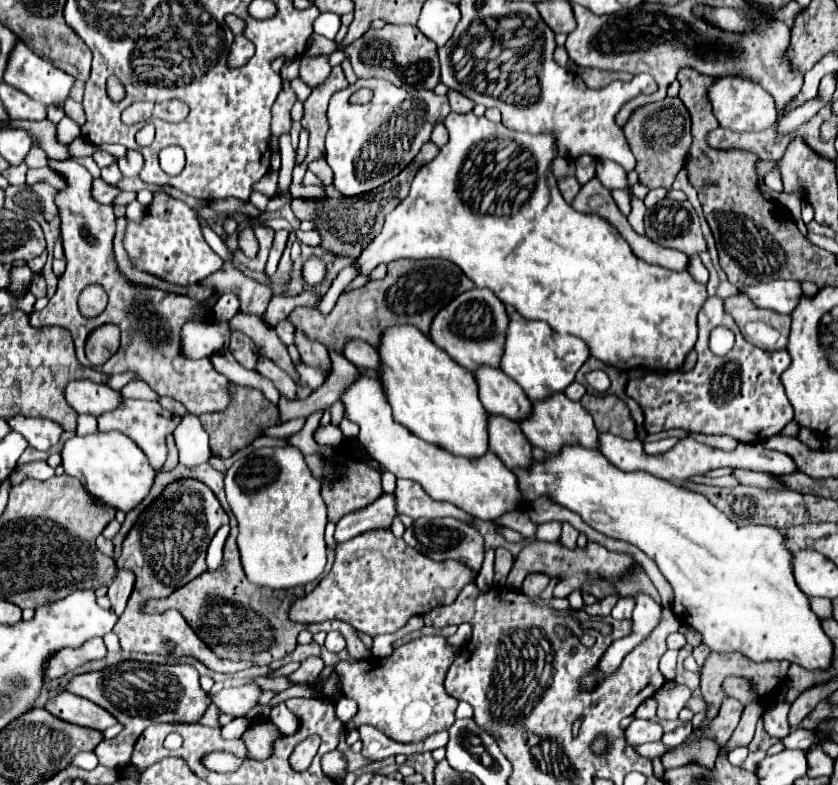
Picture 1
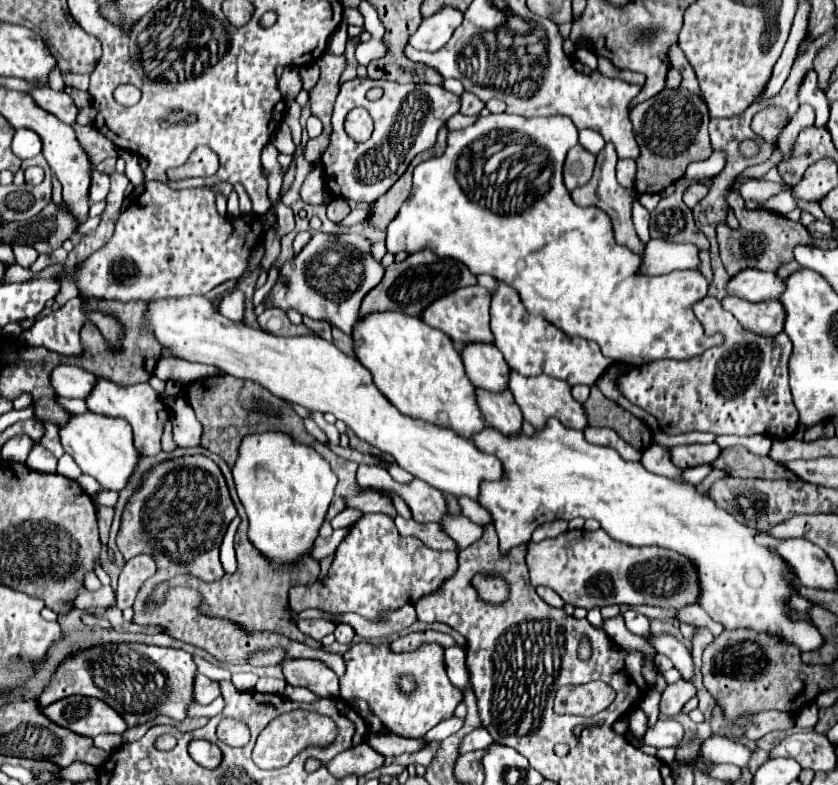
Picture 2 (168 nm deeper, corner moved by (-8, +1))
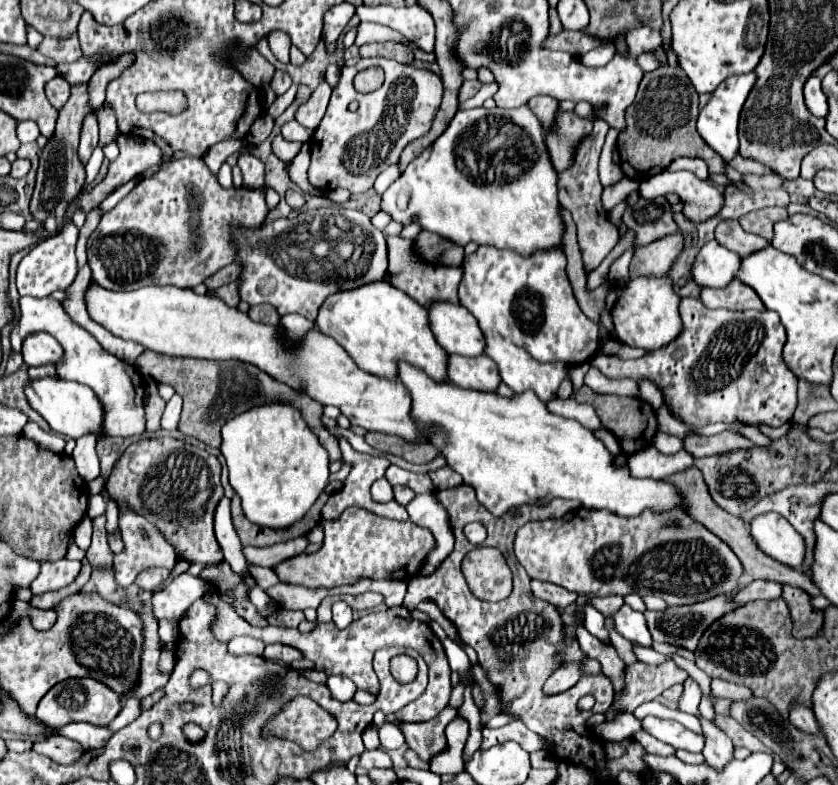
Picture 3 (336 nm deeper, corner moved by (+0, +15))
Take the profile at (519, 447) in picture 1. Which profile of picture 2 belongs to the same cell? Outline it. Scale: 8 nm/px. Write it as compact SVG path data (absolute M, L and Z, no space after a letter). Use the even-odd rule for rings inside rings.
M475 388L475 396L487 426L497 428L503 434L517 434L521 430L523 414L509 390L493 394L489 390Z

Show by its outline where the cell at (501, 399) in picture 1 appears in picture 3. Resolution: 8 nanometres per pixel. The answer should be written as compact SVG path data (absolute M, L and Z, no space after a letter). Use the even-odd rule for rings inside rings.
M433 304L433 308L429 308L429 322L437 342L449 354L467 358L485 354L485 336L467 308L457 304Z

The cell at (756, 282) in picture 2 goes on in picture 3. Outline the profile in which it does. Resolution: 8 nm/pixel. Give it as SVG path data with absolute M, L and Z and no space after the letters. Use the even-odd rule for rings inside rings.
M717 240L707 242L693 264L693 280L703 288L723 288L737 278L741 268L741 256L723 248Z

